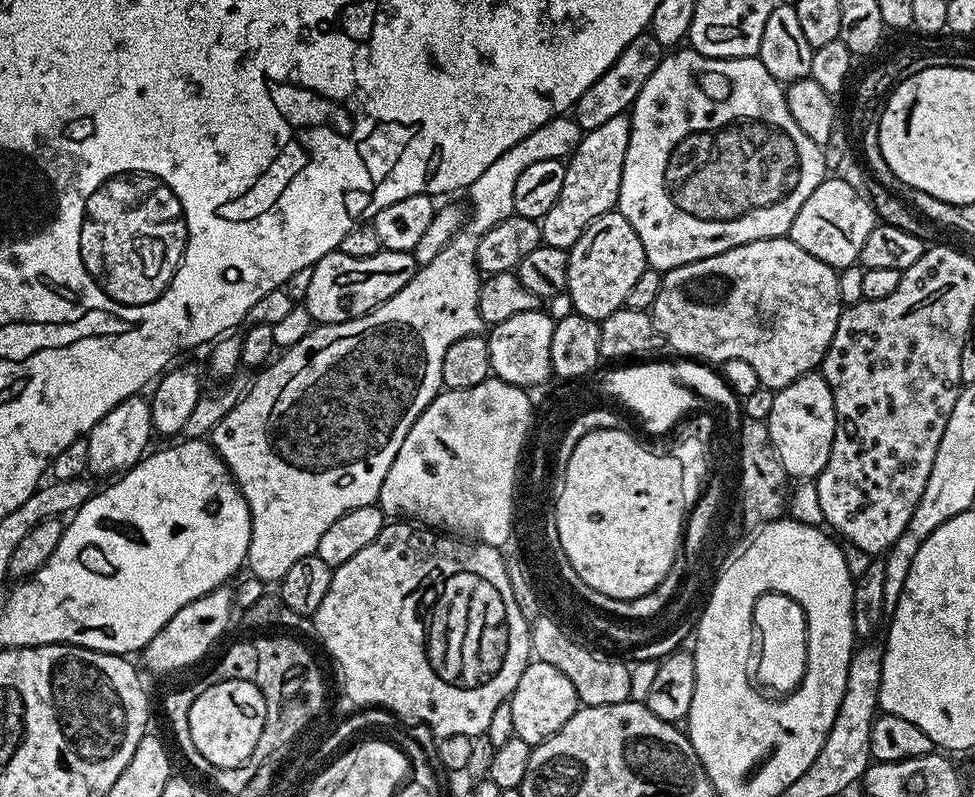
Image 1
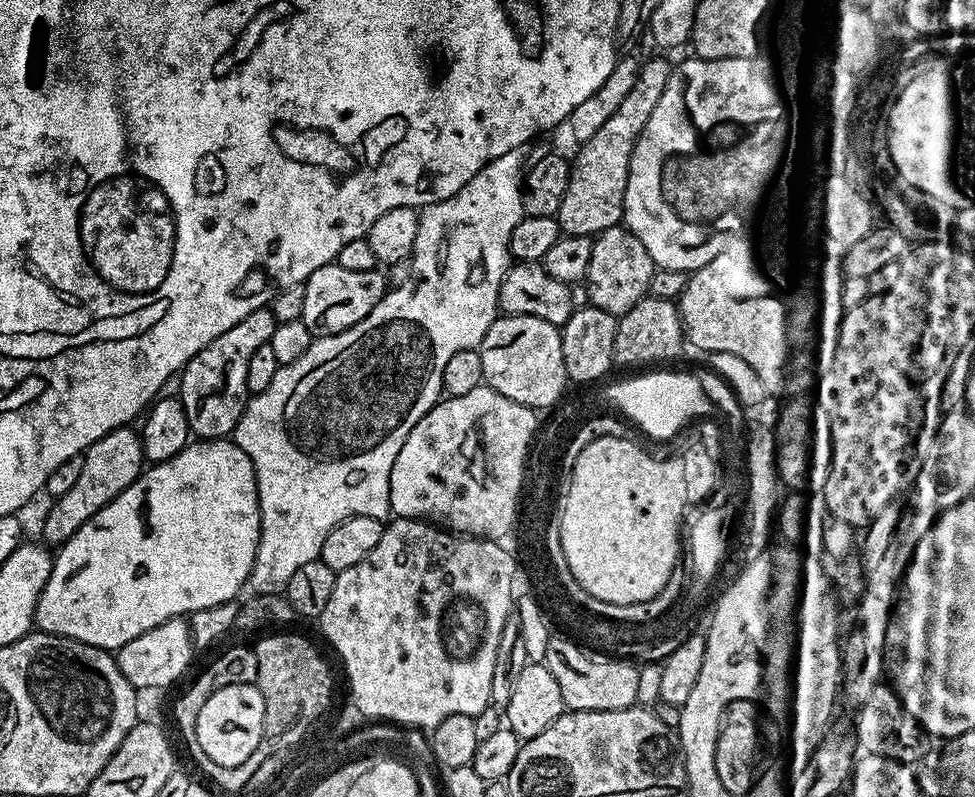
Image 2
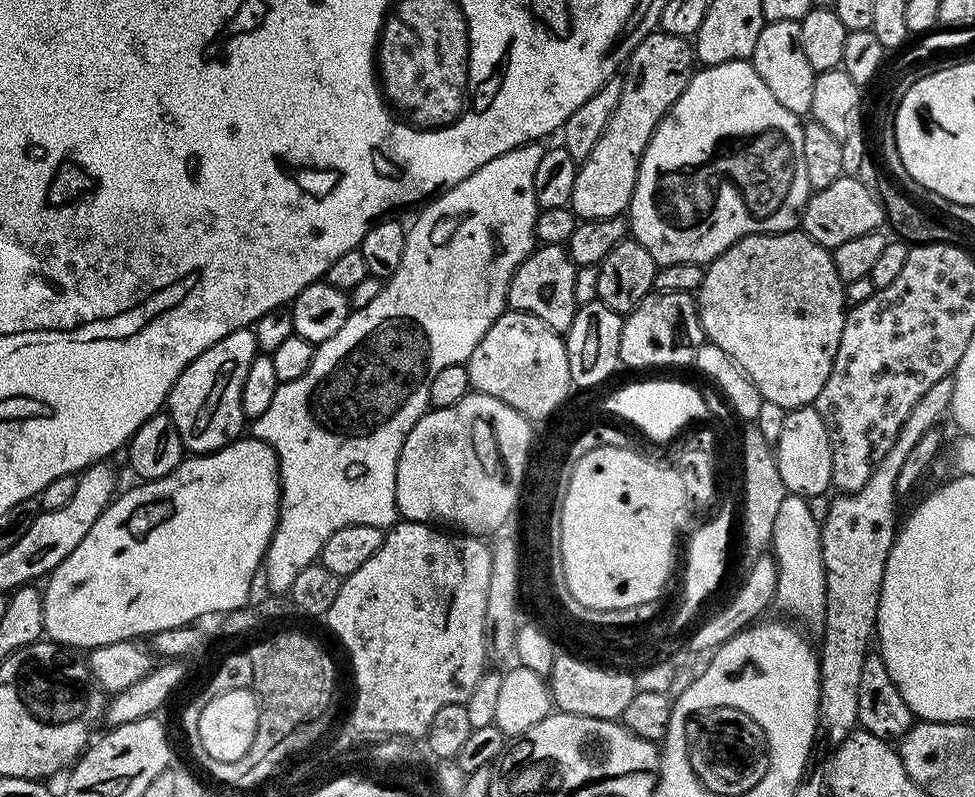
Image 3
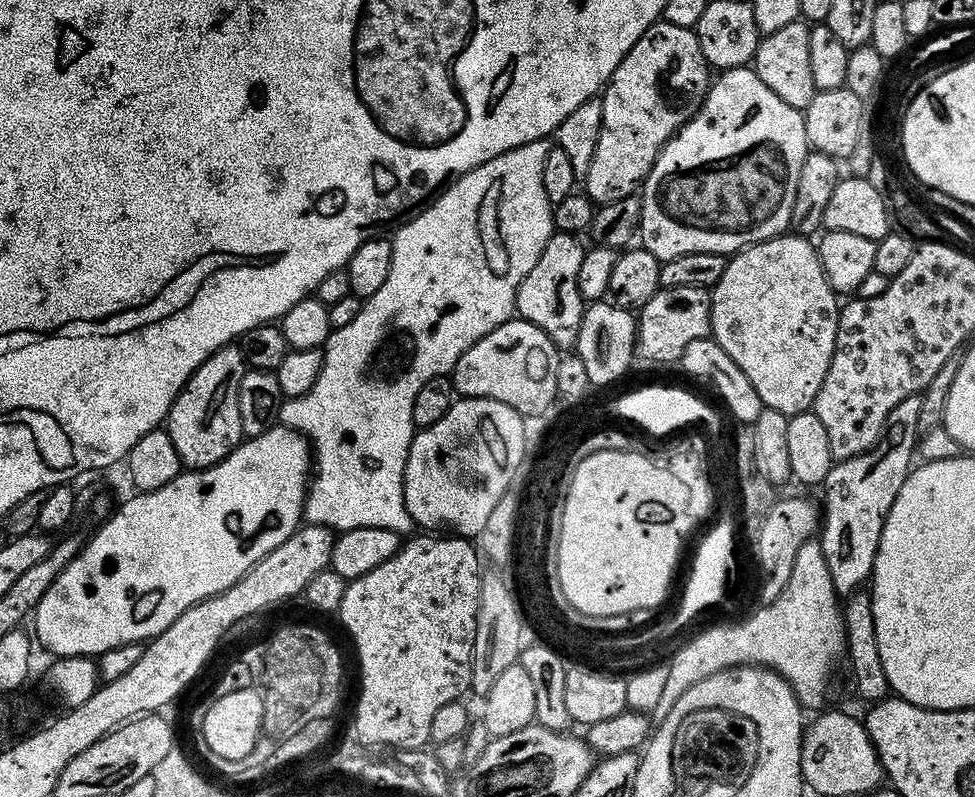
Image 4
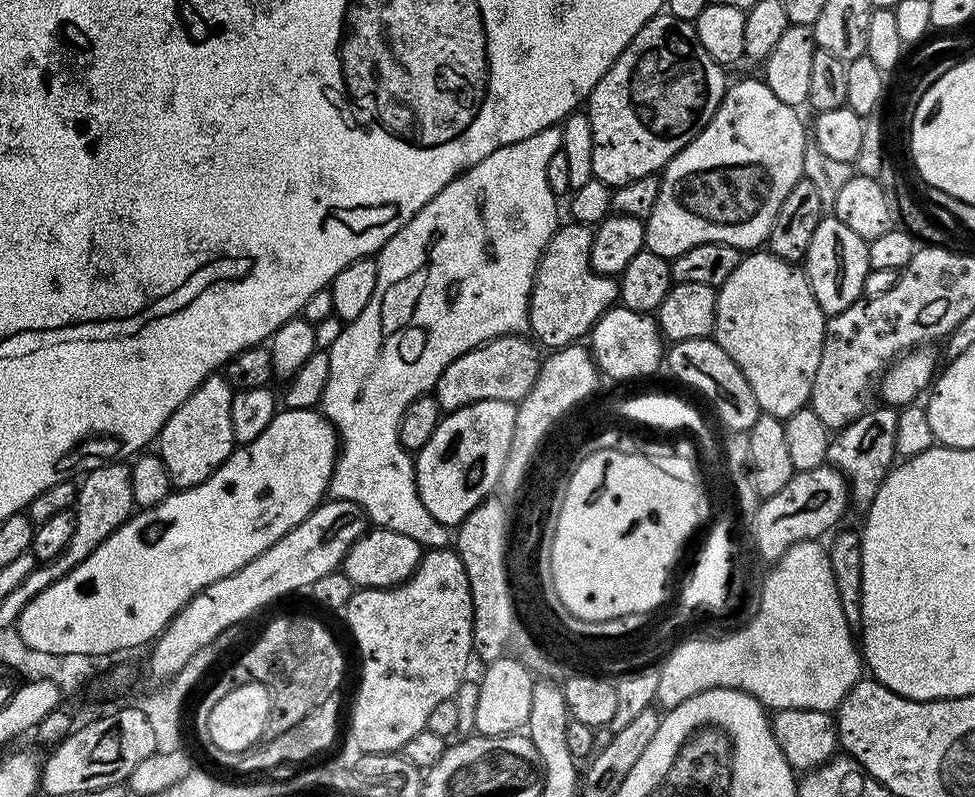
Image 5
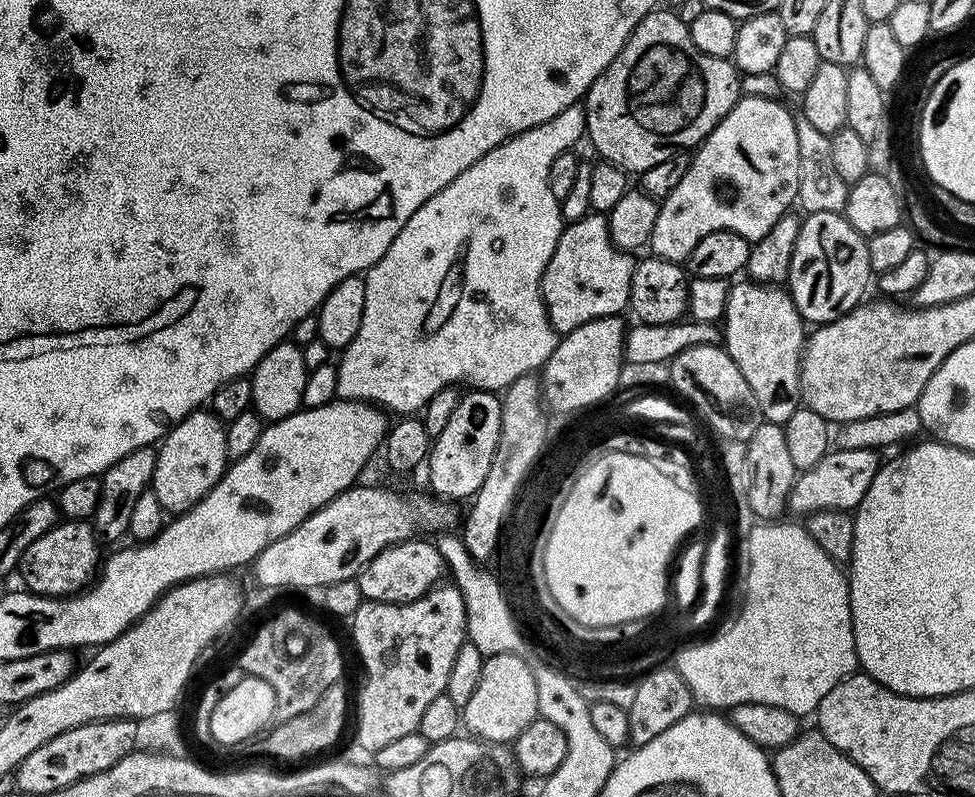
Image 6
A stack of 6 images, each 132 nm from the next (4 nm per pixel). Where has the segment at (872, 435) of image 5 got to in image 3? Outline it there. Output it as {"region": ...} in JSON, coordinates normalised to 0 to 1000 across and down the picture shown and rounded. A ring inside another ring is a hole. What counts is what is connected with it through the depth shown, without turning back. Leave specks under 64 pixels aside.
{"region":[[[976,472],[958,479],[946,499],[942,499],[933,524],[925,529],[925,540],[917,560],[901,580],[892,595],[892,605],[879,617],[858,621],[857,629],[843,647],[841,679],[843,680],[843,705],[847,715],[847,760],[845,780],[839,807],[841,831],[841,875],[839,876],[839,901],[837,902],[836,947],[852,950],[872,920],[879,917],[880,864],[884,851],[884,831],[888,831],[892,809],[895,807],[903,759],[905,725],[909,720],[909,700],[919,678],[921,651],[919,652],[919,626],[921,619],[921,590],[929,580],[929,570],[937,565],[942,550],[961,536],[967,522],[973,521],[978,499]]]}

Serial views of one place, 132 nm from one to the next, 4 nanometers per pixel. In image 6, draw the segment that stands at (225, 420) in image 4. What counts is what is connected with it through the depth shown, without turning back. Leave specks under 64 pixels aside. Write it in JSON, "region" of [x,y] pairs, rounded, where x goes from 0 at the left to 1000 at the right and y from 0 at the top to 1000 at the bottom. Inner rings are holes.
{"region":[[[202,514],[187,524],[178,536],[172,538],[171,547],[163,553],[160,562],[160,588],[156,596],[154,615],[166,630],[169,644],[184,645],[193,642],[204,627],[211,625],[215,615],[228,601],[236,578],[232,570],[232,532],[225,527],[216,514]]]}

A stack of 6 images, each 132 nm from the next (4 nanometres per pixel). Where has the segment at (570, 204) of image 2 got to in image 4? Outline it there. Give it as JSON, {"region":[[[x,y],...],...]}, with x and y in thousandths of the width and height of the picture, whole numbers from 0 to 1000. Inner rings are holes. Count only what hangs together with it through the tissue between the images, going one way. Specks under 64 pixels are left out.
{"region":[[[678,24],[650,53],[650,58],[634,78],[634,88],[625,98],[617,112],[617,163],[613,168],[613,183],[609,183],[609,199],[605,213],[597,223],[598,240],[614,258],[625,256],[634,248],[651,246],[657,240],[661,225],[667,218],[673,196],[682,181],[697,164],[705,151],[709,151],[722,130],[728,109],[728,83],[716,58],[713,39],[699,33],[691,33]]]}

